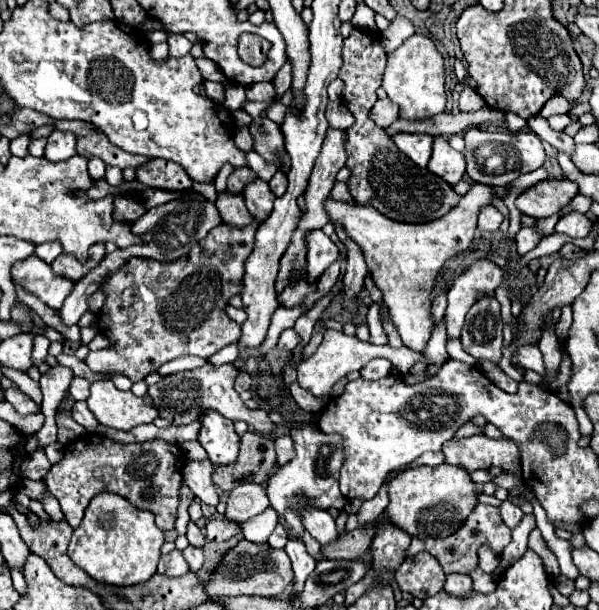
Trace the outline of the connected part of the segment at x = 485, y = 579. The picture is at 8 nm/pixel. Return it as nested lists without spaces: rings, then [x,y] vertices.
[[[475,567],[475,569],[469,573],[469,577],[473,579],[473,589],[479,591],[479,593],[481,593],[481,591],[483,591],[483,593],[487,593],[487,591],[491,593],[491,589],[493,589],[495,583],[497,583],[491,573],[483,573],[479,567]]]

